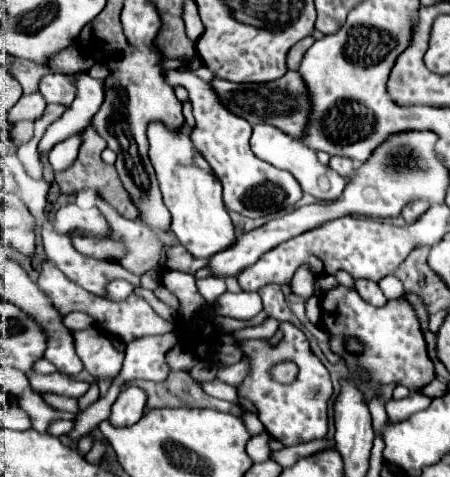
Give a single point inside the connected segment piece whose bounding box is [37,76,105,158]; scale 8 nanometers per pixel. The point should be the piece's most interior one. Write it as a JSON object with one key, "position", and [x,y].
{"position":[90,92]}

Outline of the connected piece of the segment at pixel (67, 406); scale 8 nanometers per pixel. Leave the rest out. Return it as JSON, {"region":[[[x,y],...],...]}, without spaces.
{"region":[[[49,392],[43,394],[42,397],[47,402],[47,404],[53,406],[53,408],[56,410],[75,414],[79,412],[78,402],[75,398],[57,395]]]}

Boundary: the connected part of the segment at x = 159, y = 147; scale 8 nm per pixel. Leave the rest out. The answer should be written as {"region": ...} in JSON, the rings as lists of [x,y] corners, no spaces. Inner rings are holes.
{"region":[[[151,122],[149,130],[149,158],[157,172],[157,180],[163,192],[163,202],[171,212],[171,230],[179,242],[195,258],[209,258],[225,248],[229,248],[237,236],[233,222],[225,210],[221,198],[221,182],[213,176],[213,170],[193,148],[185,132],[171,132],[159,122]]]}

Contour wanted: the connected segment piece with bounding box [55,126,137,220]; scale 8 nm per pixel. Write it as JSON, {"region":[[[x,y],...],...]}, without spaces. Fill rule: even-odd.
{"region":[[[87,126],[87,128],[81,132],[81,150],[79,150],[77,160],[73,162],[73,166],[71,166],[69,170],[65,170],[65,172],[61,172],[61,174],[55,174],[55,180],[57,180],[57,184],[59,184],[59,188],[61,188],[63,194],[77,194],[77,192],[81,192],[81,190],[85,190],[85,188],[91,188],[91,190],[97,192],[99,198],[103,198],[105,202],[109,202],[121,216],[125,216],[125,218],[129,218],[129,220],[135,220],[135,218],[137,218],[137,208],[133,208],[133,202],[129,200],[129,194],[127,194],[125,188],[121,186],[121,180],[119,180],[119,176],[117,176],[115,166],[105,164],[105,162],[101,160],[101,152],[103,152],[105,148],[107,148],[107,142],[105,142],[101,136],[97,136],[97,130],[95,130],[93,126],[91,126],[91,128]]]}

